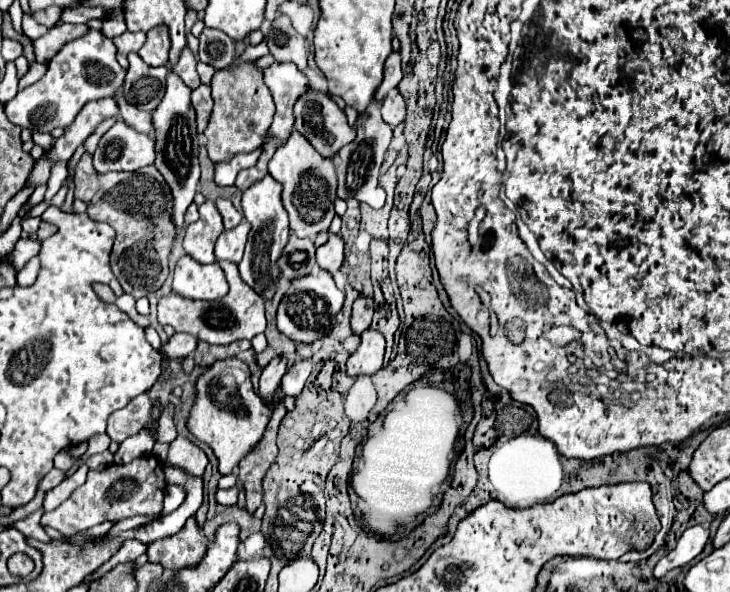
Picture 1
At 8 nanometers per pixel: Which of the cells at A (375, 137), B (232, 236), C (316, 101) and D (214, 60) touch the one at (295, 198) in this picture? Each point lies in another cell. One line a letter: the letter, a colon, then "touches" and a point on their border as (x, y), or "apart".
A: touches (336, 183)
B: apart
C: touches (312, 145)
D: apart

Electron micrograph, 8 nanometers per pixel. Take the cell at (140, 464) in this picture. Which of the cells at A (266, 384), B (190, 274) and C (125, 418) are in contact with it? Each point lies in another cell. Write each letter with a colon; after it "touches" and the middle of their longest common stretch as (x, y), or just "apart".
A: apart
B: apart
C: apart

